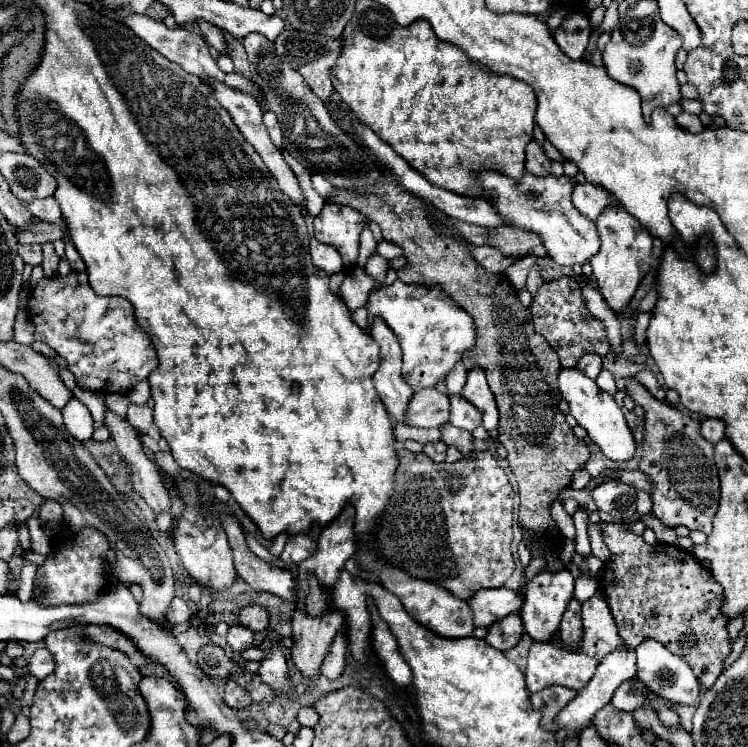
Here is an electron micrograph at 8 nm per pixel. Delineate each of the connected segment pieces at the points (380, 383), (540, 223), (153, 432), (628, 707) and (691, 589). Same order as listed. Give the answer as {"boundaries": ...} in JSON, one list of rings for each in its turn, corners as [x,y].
{"boundaries":[[[[382,317],[372,319],[372,329],[376,343],[380,345],[380,367],[374,373],[374,387],[378,391],[378,397],[388,407],[388,413],[394,417],[394,421],[404,423],[404,411],[414,395],[414,391],[402,381],[400,367],[402,367],[402,349],[398,345],[398,339],[394,337],[392,329],[384,323]]],[[[488,169],[478,173],[476,181],[488,193],[486,197],[488,203],[506,221],[506,225],[540,235],[548,257],[556,265],[562,267],[572,267],[576,263],[582,265],[600,249],[600,237],[594,221],[578,213],[572,205],[572,179],[568,175],[556,177],[550,173],[546,177],[536,177],[526,171],[518,183],[502,173],[496,173],[494,169]]],[[[130,405],[128,407],[128,423],[138,429],[140,433],[144,435],[150,435],[152,439],[160,439],[160,431],[158,427],[154,425],[154,419],[152,419],[152,407],[148,405]]],[[[624,683],[620,685],[614,695],[612,695],[612,701],[610,701],[616,709],[620,711],[634,711],[636,707],[642,707],[642,705],[648,705],[648,701],[642,701],[642,697],[638,697],[636,693],[630,693],[630,687]]],[[[616,523],[604,525],[602,535],[610,549],[610,559],[602,571],[600,591],[606,597],[620,637],[632,649],[648,637],[660,641],[670,653],[682,657],[692,667],[706,689],[714,685],[722,671],[722,661],[732,647],[726,621],[718,613],[722,587],[714,581],[710,569],[704,569],[694,555],[676,545],[648,545],[640,535]]]]}

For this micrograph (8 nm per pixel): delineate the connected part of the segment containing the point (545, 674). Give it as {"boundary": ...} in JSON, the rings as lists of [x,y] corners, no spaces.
{"boundary":[[[534,641],[528,653],[526,685],[536,693],[550,685],[564,685],[568,689],[582,689],[594,675],[598,661],[582,653],[560,651],[550,643]]]}

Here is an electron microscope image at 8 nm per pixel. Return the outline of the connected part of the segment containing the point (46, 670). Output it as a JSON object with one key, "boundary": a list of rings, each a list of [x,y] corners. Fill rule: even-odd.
{"boundary":[[[38,649],[38,651],[32,655],[30,663],[28,663],[28,671],[30,671],[38,681],[44,679],[46,675],[50,675],[50,673],[54,671],[54,659],[52,659],[52,655],[50,655],[46,649]]]}

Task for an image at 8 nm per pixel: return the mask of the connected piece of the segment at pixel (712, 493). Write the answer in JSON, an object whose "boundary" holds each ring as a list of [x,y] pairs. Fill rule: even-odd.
{"boundary":[[[628,381],[626,393],[646,411],[638,469],[648,475],[654,485],[652,515],[668,527],[684,525],[692,531],[704,531],[710,535],[720,501],[720,479],[714,463],[714,445],[700,435],[700,421],[682,415],[680,409],[652,397],[650,391],[638,381]]]}

